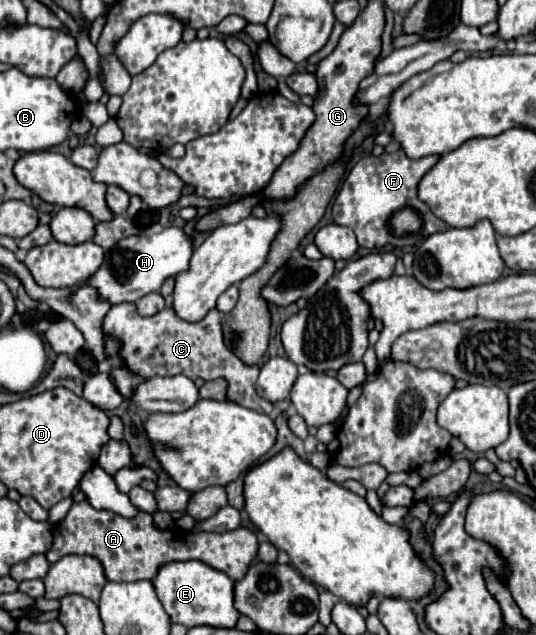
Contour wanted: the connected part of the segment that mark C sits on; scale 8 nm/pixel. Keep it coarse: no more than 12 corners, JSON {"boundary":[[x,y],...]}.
{"boundary":[[115,304],[103,334],[137,376],[225,378],[261,414],[259,368],[223,344],[219,310],[181,322]]}

